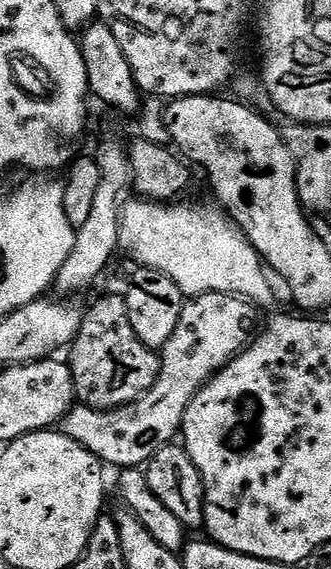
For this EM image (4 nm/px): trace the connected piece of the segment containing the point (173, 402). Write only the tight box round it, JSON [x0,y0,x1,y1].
[59,294,258,467]

